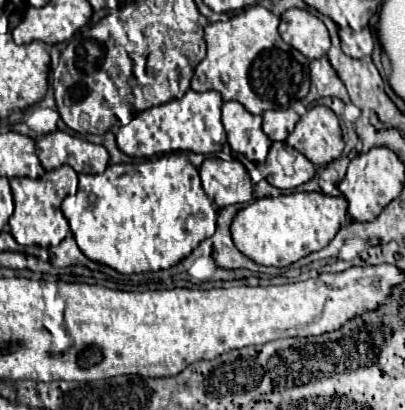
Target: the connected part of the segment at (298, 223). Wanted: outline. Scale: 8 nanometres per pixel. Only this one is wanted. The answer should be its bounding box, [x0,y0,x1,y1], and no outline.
[232,193,348,267]

